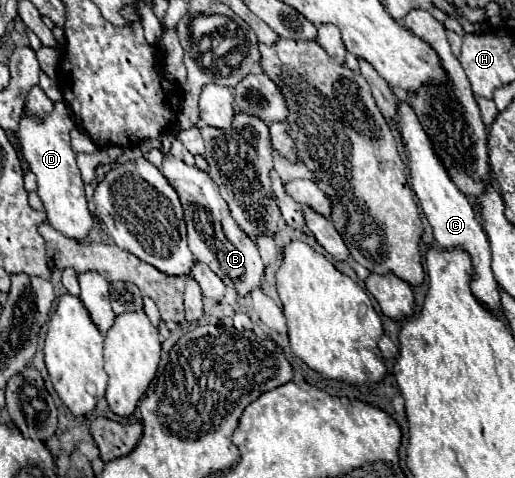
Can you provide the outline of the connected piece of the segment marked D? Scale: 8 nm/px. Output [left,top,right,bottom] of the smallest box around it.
[18,101,92,242]

